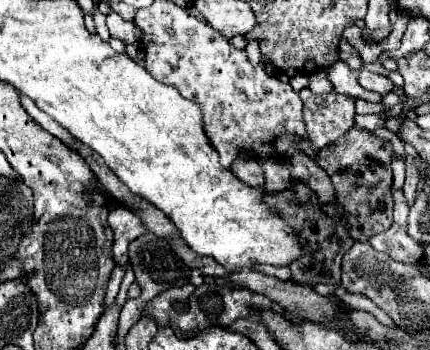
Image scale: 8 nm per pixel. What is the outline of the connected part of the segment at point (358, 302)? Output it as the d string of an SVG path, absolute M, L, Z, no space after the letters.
M338 287L334 291L334 295L340 299L347 306L351 306L351 308L356 310L363 310L374 315L380 323L388 326L395 327L395 323L388 317L382 309L380 309L374 302L368 299L366 296L361 294L352 294L347 293L347 291L342 287Z

